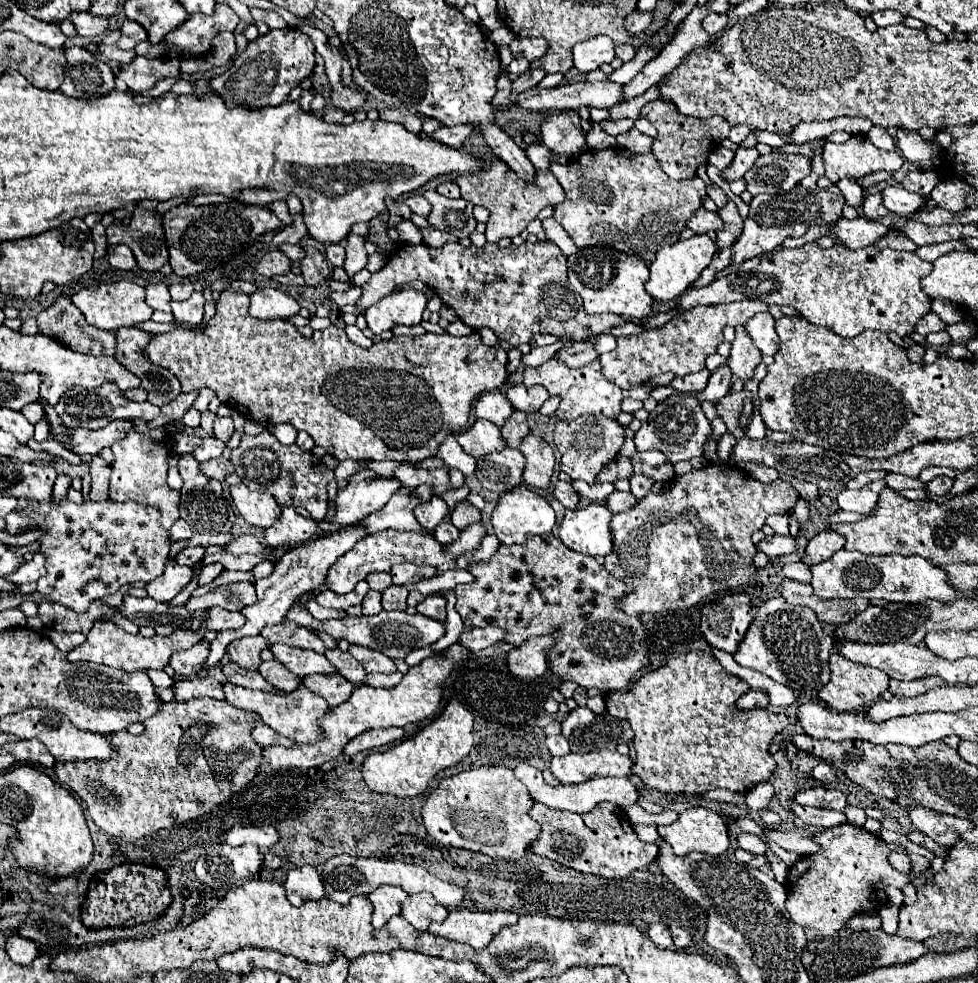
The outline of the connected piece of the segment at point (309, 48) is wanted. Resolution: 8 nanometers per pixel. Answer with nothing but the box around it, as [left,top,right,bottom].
[209,28,315,110]

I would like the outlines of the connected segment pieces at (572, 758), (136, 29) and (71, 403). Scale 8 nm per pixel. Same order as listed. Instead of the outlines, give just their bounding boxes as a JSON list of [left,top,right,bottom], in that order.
[[551,750,631,784],[115,20,147,50],[55,382,159,430]]

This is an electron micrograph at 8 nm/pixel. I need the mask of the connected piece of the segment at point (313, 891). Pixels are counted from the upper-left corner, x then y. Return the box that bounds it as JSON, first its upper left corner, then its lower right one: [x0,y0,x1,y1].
[285,866,325,906]

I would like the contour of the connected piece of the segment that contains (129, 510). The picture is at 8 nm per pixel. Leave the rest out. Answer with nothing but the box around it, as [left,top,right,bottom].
[5,500,171,614]

